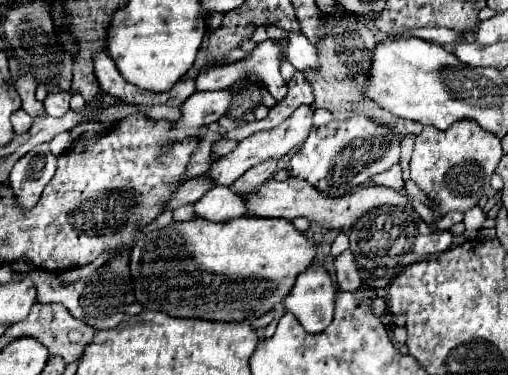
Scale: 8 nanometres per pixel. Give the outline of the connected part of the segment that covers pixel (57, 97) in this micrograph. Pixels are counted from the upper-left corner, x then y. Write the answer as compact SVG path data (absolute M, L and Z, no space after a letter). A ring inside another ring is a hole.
M52 92L44 100L44 108L50 116L62 116L70 108L70 92Z

